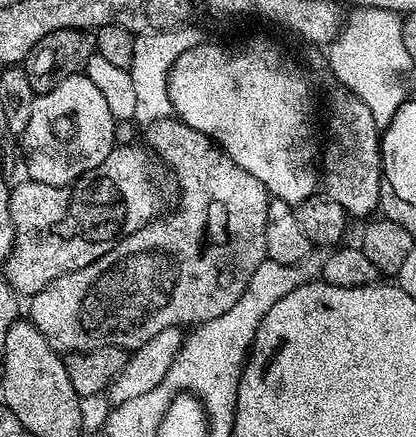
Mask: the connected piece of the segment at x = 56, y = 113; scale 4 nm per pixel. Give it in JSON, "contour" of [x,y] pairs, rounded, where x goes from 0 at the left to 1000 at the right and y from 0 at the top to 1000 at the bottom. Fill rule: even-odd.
{"contour":[[[207,169],[156,178],[127,206],[96,211],[79,233],[79,263],[70,268],[70,288],[50,314],[55,339],[65,346],[63,400],[89,416],[108,416],[108,426],[156,426],[219,394],[281,336],[276,320],[281,277],[262,261],[262,243],[252,222],[233,208],[233,197],[214,188]]]}

